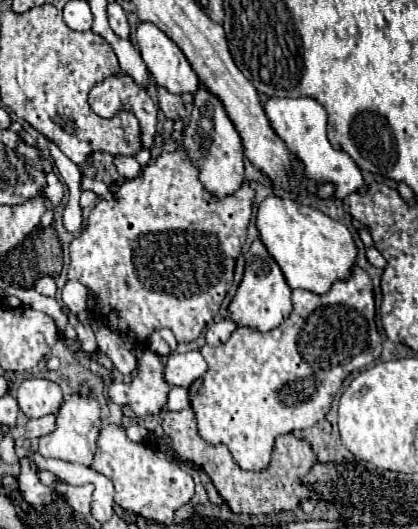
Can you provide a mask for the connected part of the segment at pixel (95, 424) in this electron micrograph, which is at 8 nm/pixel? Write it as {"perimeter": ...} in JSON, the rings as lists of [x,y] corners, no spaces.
{"perimeter":[[[71,394],[55,414],[55,430],[51,434],[45,434],[39,438],[37,452],[45,458],[59,458],[65,462],[75,462],[89,466],[95,456],[95,442],[101,428],[101,406],[97,398],[83,396],[83,394]]]}

